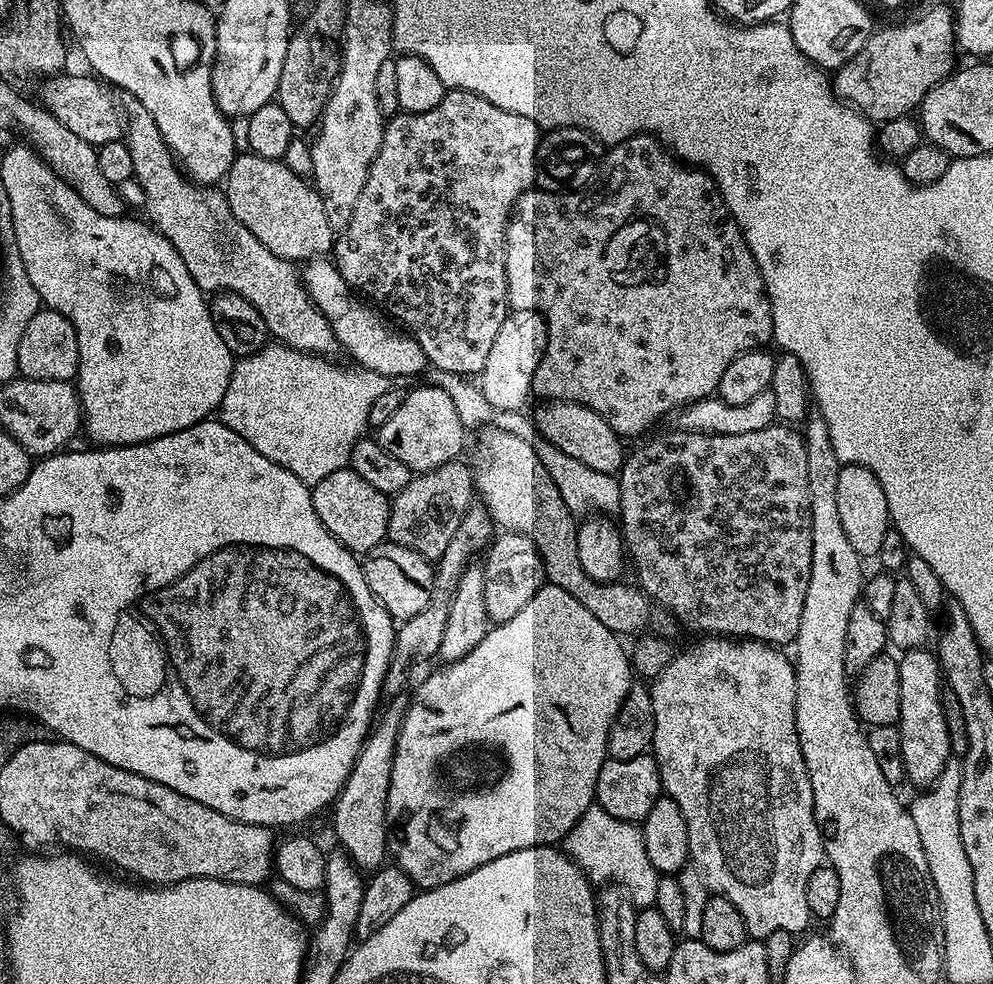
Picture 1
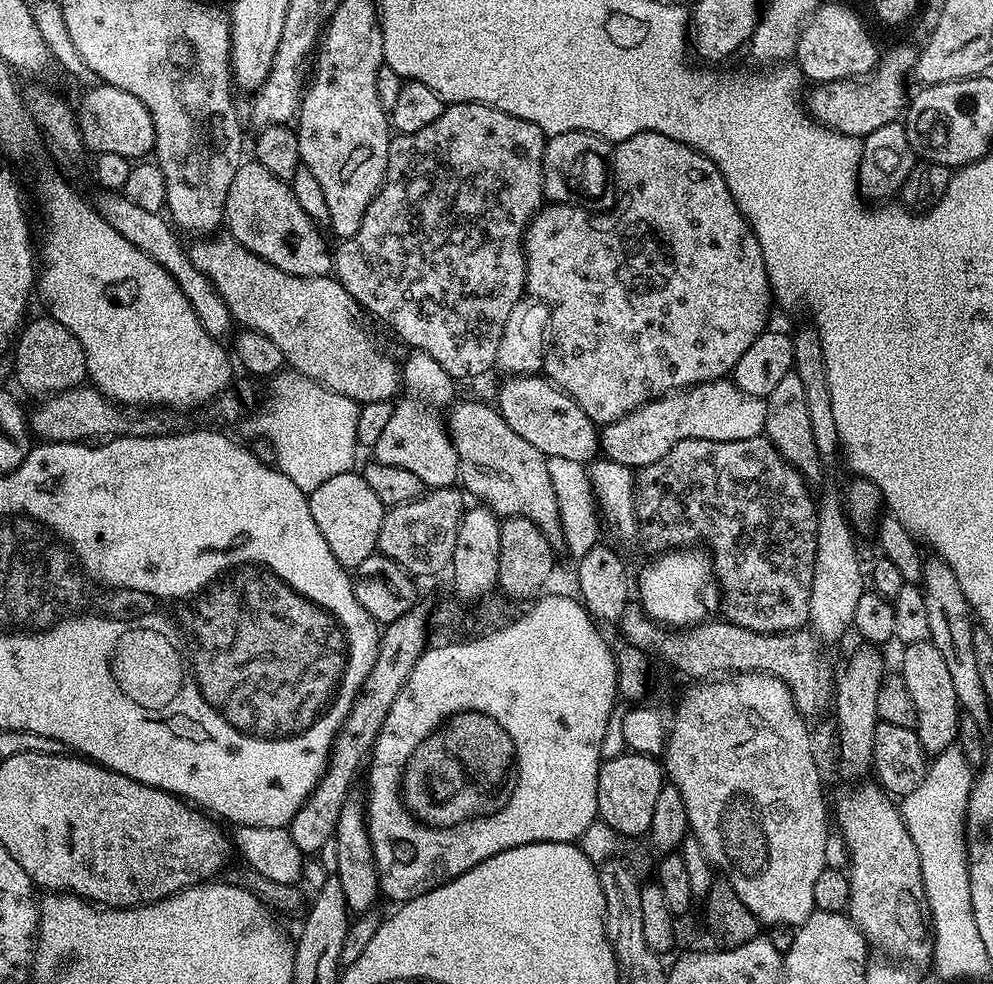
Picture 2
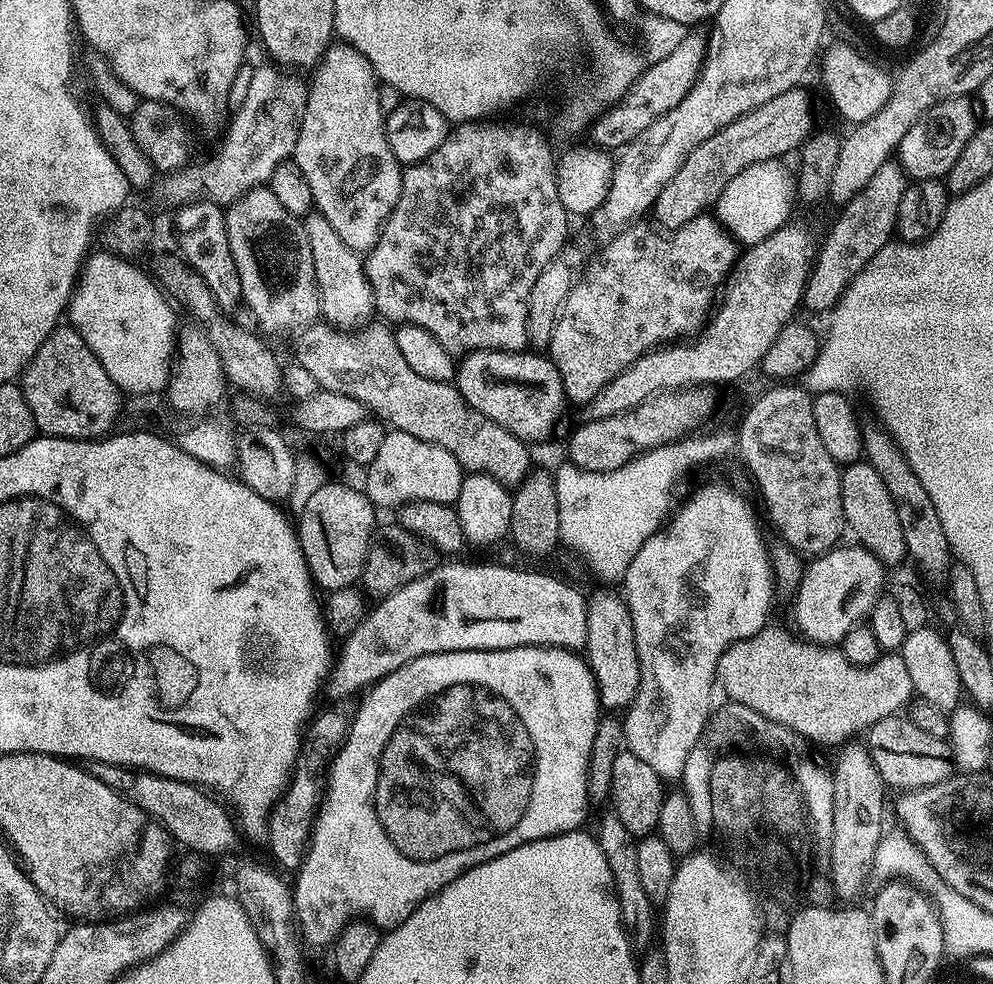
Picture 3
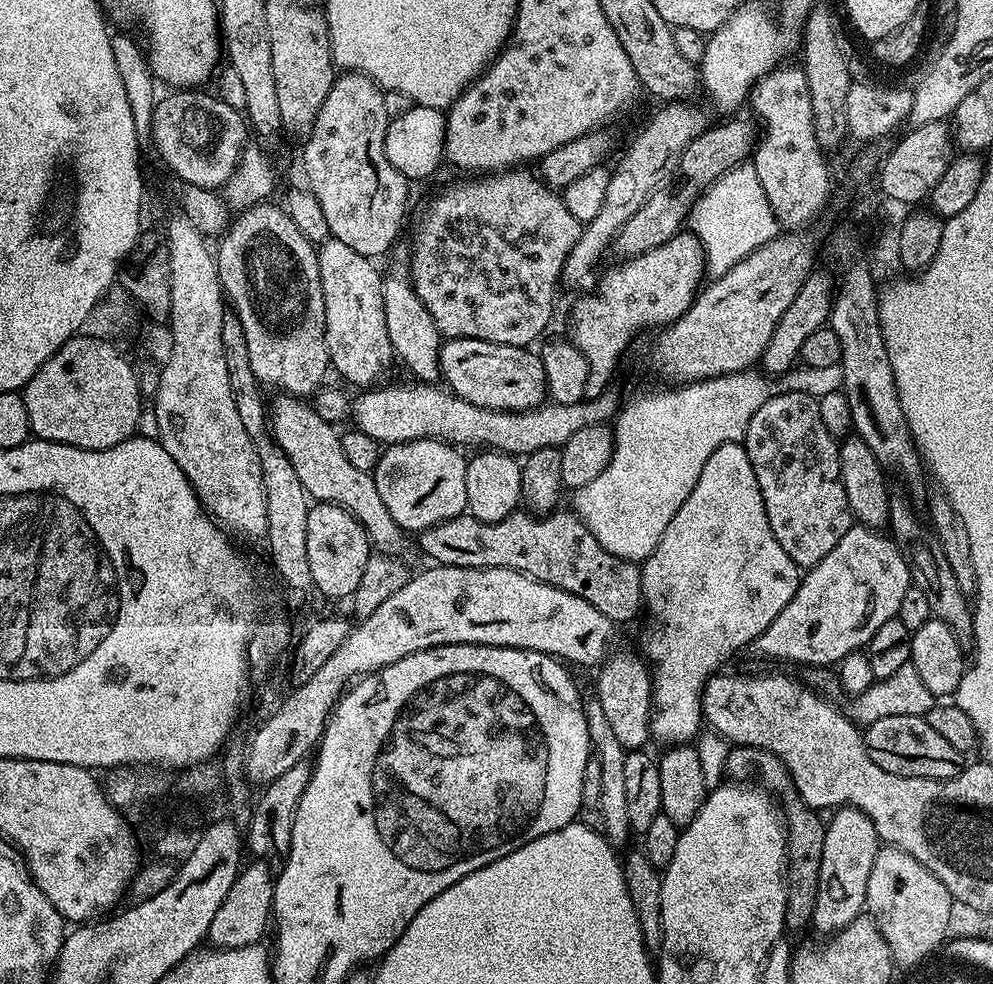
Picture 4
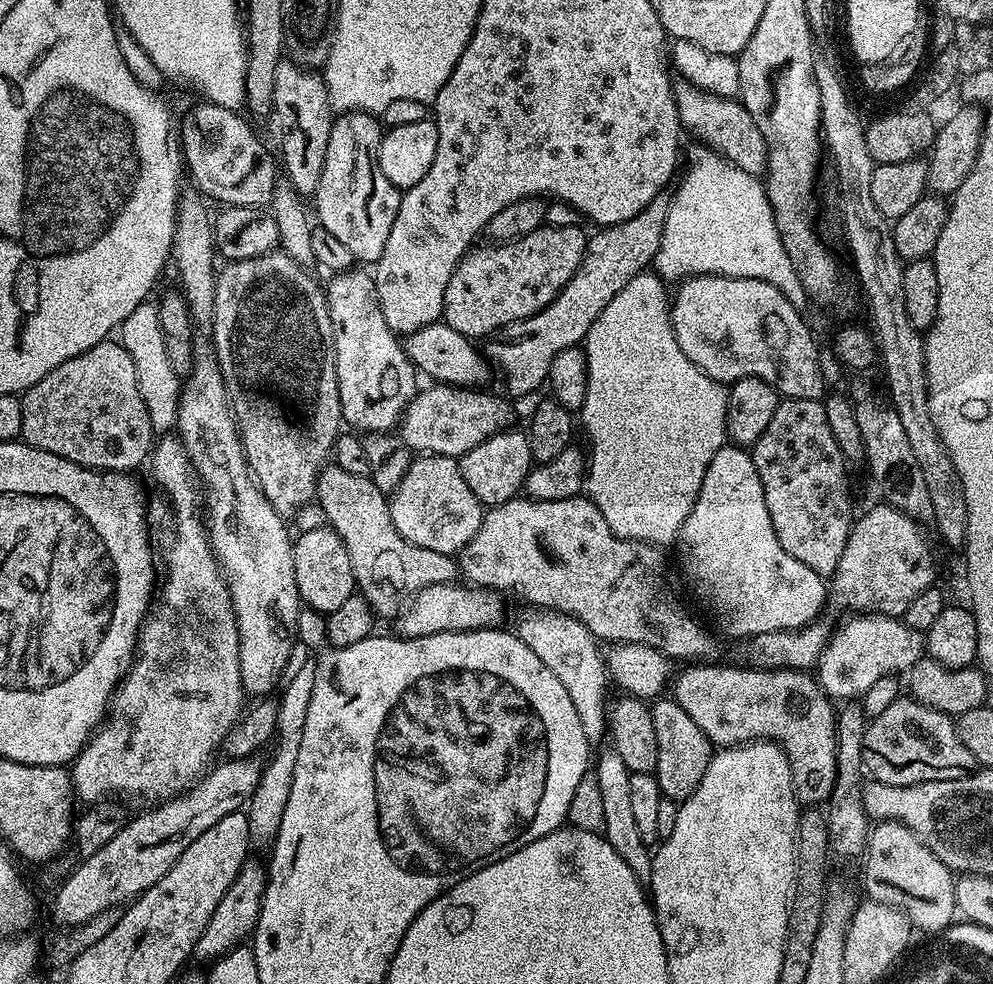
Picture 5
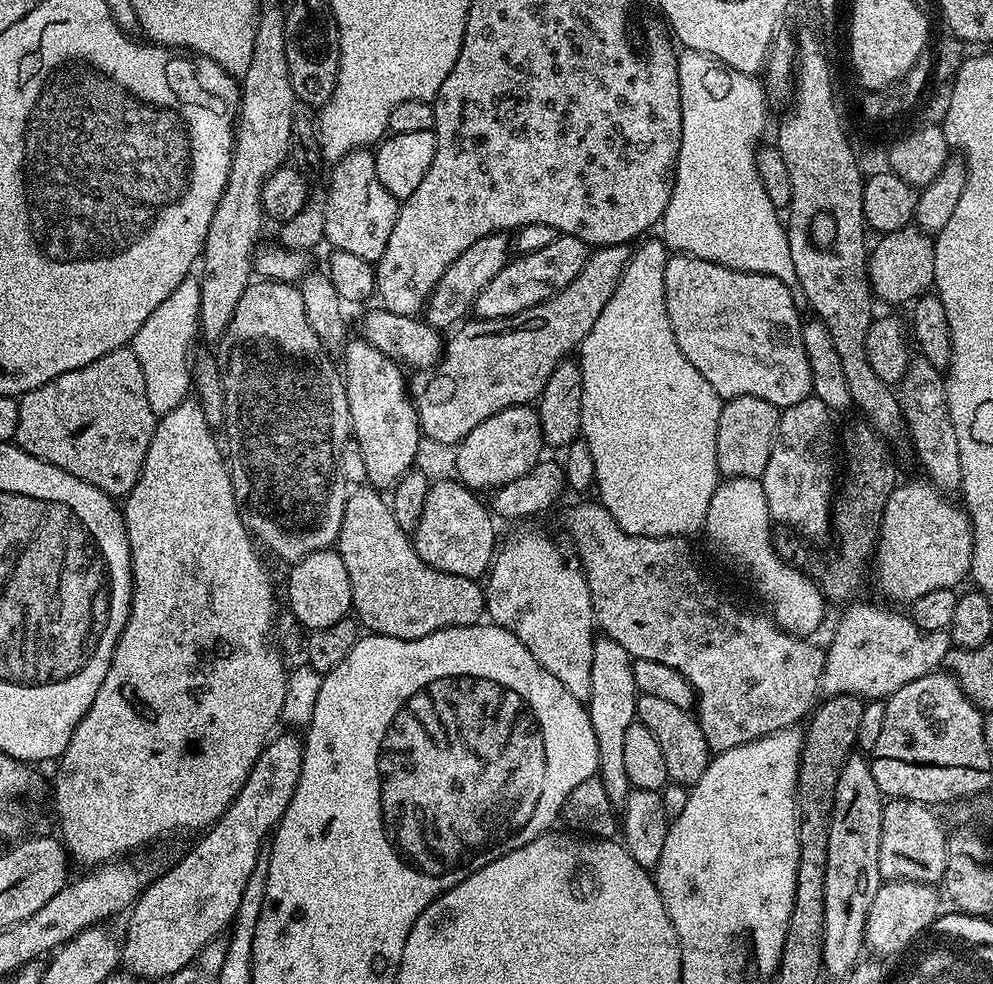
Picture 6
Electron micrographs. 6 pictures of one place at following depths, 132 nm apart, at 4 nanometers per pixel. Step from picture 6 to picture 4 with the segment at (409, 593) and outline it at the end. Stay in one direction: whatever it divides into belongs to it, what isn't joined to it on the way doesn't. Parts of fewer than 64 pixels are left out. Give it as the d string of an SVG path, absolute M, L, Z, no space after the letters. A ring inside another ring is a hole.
M280 399L284 400L276 400L273 404L271 401L270 404L270 432L286 458L290 458L290 466L294 466L294 474L298 474L298 482L302 482L309 497L322 504L337 504L345 508L366 530L369 545L377 553L403 557L409 537L398 526L398 522L390 518L390 510L386 510L378 494L372 473L354 470L354 466L350 466L342 450L341 433L337 425L323 420L315 407L305 399Z

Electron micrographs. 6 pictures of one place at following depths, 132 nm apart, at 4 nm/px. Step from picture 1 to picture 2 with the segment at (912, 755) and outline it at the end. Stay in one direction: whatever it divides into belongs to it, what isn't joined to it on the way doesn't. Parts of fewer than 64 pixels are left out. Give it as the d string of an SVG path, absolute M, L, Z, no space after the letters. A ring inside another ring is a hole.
M929 639L903 645L902 651L904 651L904 657L900 660L898 672L906 682L906 690L910 690L912 706L916 710L916 726L914 729L916 737L922 742L925 752L929 754L935 754L953 747L956 744L956 735L960 729L962 709L958 698L954 694L954 685L950 679L946 661L942 659L942 654L938 651L938 646L934 646Z

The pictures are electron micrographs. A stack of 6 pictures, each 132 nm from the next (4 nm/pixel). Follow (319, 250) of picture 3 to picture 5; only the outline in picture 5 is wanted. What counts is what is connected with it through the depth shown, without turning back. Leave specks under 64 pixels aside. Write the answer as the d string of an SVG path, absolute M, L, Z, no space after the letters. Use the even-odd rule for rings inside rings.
M349 270L338 272L326 284L328 313L334 334L340 414L349 429L361 433L391 433L418 391L418 369L404 352L401 337L386 326L371 275Z

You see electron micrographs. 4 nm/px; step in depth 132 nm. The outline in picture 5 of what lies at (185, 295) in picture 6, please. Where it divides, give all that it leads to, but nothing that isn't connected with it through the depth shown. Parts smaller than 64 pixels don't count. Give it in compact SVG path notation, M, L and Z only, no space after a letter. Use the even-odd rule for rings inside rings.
M145 302L130 314L130 318L122 321L118 329L118 343L124 347L126 354L134 358L134 374L138 374L138 394L142 394L142 402L146 402L146 414L150 414L150 426L153 433L168 434L176 427L176 414L182 387L181 377L176 376L174 367L170 366L169 355L166 354L166 342L163 340L162 326L159 324L159 310L152 302Z

